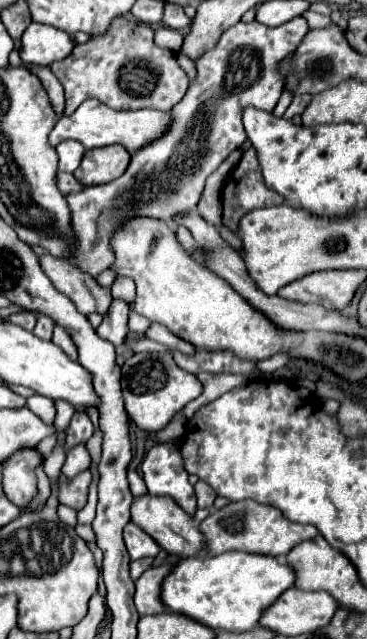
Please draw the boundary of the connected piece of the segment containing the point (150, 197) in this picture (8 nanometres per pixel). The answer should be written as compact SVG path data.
M297 16L275 28L253 20L253 22L237 22L235 26L225 30L221 40L217 42L217 46L213 50L205 52L197 60L197 78L191 82L183 100L173 106L173 112L171 112L173 122L171 122L171 128L167 130L167 134L161 140L157 140L155 144L147 144L145 148L135 152L131 156L129 168L125 170L125 174L121 178L117 178L109 184L101 184L101 186L85 186L79 192L67 194L67 204L69 204L69 212L71 212L71 228L73 228L73 238L75 238L73 246L69 248L67 260L73 262L79 270L83 270L95 278L97 274L107 270L111 266L111 262L115 260L109 242L111 242L111 232L119 224L123 224L125 220L129 220L133 216L171 220L177 214L191 212L201 198L207 176L213 170L217 170L217 166L233 150L241 148L241 144L245 142L247 136L243 132L243 122L241 122L243 110L247 106L255 106L255 108L273 112L273 108L279 102L279 96L283 92L283 76L277 70L279 62L299 46L301 38L307 32L309 32L309 26L303 16Z

